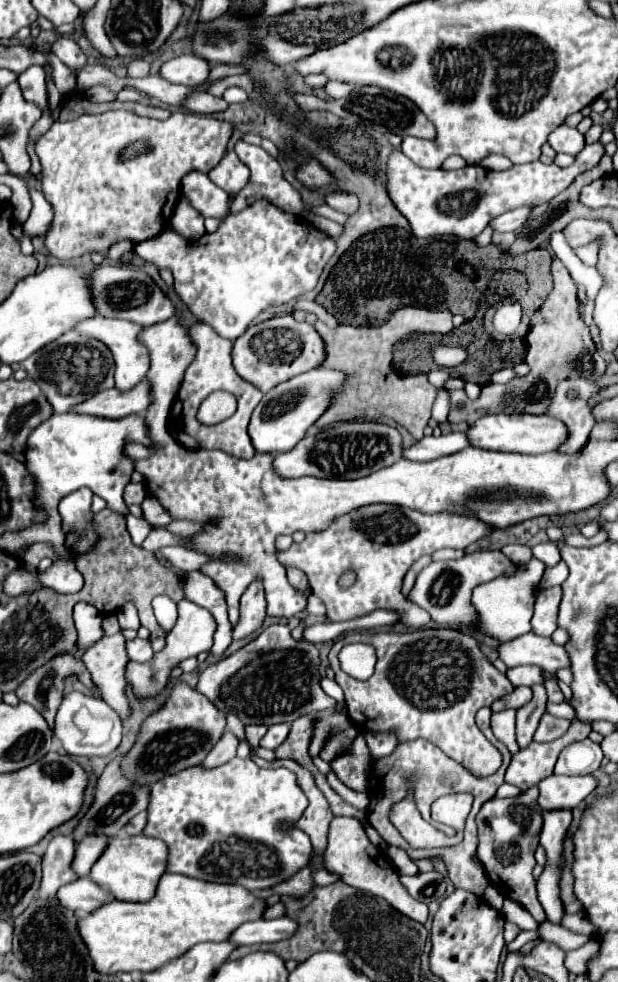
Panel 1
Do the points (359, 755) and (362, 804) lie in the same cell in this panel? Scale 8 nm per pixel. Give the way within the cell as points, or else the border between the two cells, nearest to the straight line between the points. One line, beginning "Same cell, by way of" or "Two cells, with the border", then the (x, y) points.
Two cells, with the border (332, 771), (334, 771), (334, 774), (336, 774), (338, 780), (341, 780), (348, 788), (351, 788), (356, 792), (368, 793)

